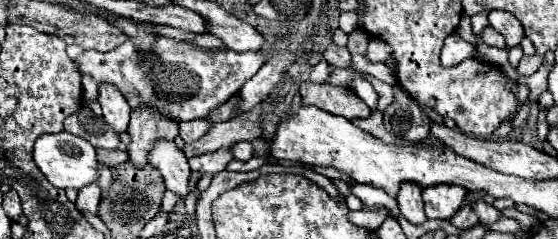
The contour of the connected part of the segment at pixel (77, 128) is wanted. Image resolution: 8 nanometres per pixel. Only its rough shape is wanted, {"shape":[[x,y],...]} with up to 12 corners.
{"shape":[[86,105],[68,115],[64,131],[96,149],[118,149],[120,139]]}

